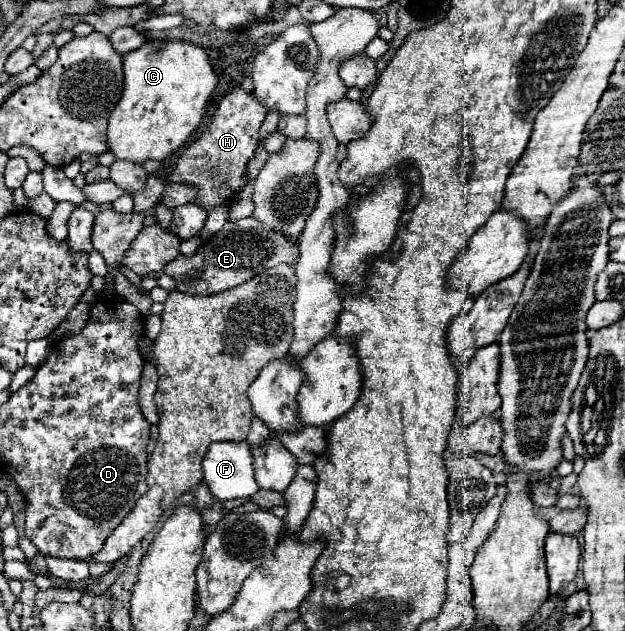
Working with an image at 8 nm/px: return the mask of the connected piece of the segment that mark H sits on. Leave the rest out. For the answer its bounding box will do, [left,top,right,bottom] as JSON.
[165,87,267,211]

